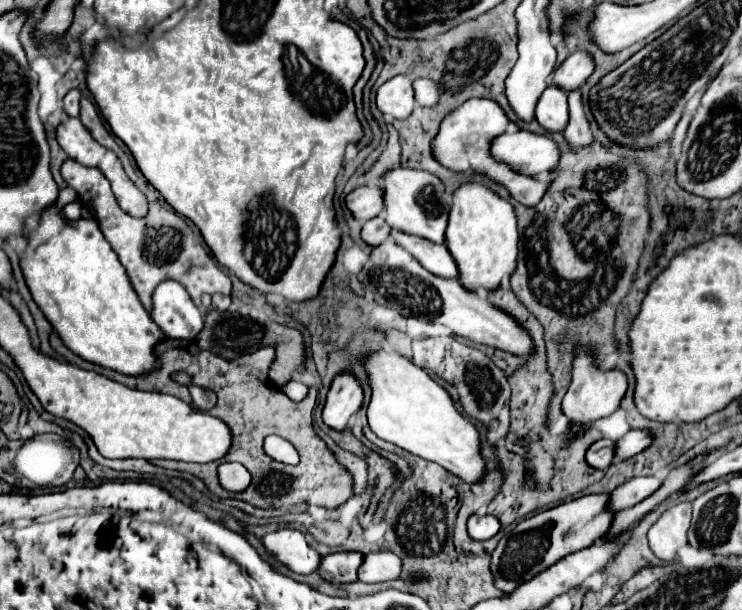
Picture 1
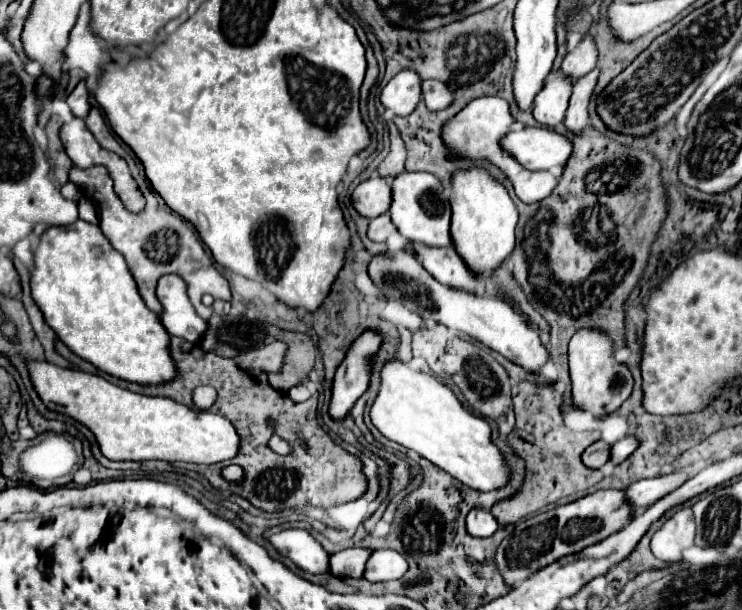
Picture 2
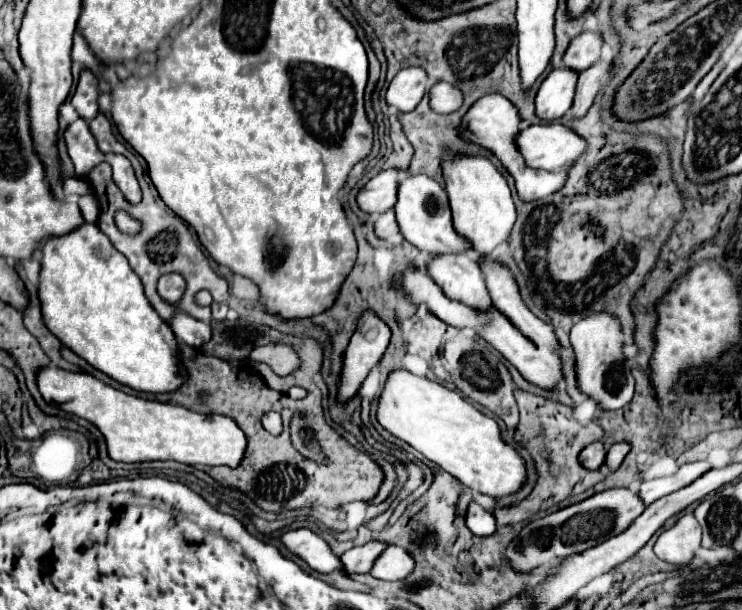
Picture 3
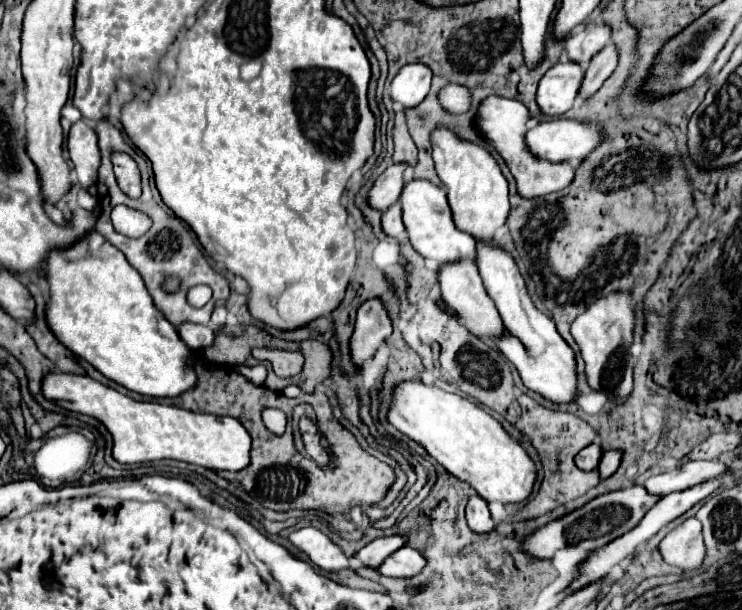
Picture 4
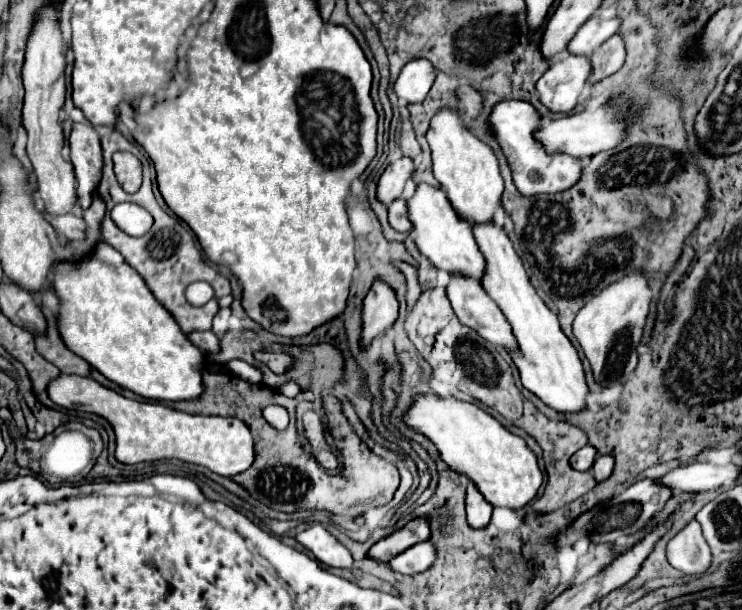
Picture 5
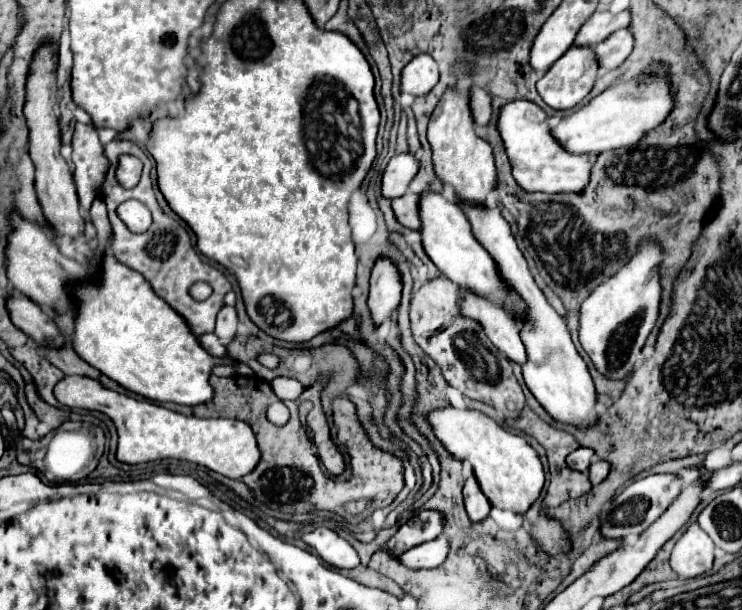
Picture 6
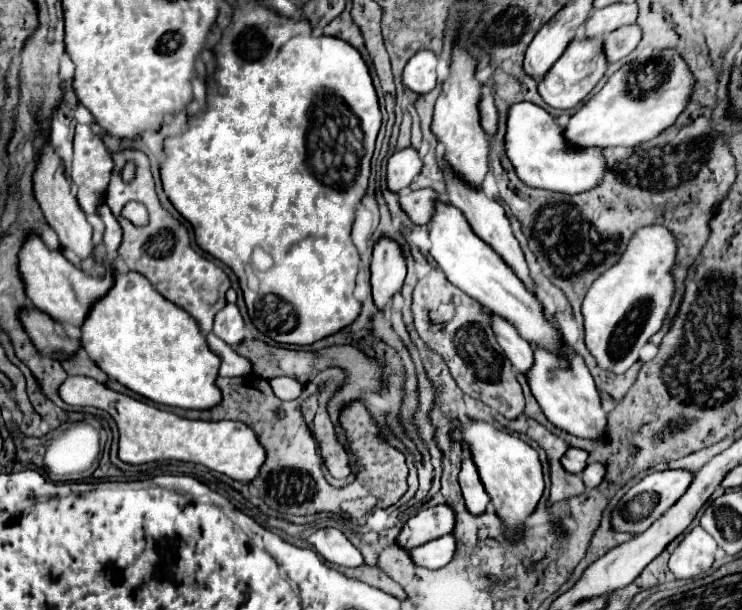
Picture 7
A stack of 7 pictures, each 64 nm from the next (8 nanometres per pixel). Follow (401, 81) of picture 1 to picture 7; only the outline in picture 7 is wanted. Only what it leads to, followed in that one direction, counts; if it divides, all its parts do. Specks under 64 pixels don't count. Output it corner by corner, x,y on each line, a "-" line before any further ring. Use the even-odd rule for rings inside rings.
420,50
404,68
404,84
416,94
426,94
436,86
438,56
430,50

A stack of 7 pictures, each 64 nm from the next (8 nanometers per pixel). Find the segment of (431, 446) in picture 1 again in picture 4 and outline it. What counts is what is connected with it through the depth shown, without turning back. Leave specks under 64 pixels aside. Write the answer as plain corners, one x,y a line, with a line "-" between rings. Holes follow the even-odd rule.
404,382
396,388
388,422
420,442
450,474
468,482
488,502
518,504
534,490
538,472
528,452
496,418
466,398
422,382

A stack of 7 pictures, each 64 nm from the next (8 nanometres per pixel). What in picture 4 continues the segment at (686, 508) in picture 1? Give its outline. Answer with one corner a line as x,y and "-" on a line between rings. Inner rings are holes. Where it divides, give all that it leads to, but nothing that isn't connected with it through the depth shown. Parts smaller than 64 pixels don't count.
696,518
684,520
660,542
660,554
664,562
678,566
684,572
698,570
706,558
700,522

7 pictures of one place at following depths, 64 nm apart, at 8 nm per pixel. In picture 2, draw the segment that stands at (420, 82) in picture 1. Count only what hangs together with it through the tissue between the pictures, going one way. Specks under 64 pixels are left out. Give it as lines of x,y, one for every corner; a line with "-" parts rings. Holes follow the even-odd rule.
424,80
422,98
424,98
428,110
432,110
432,112
444,110
452,104
452,92
448,92
448,86
440,80

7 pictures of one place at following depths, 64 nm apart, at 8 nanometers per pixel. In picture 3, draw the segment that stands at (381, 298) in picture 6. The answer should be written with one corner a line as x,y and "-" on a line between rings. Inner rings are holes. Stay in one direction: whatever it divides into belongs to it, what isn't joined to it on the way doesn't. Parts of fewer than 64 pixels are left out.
366,308
360,316
360,322
356,326
356,332
350,338
350,344
344,356
340,394
338,394
342,402
346,402
358,392
368,370
384,354
388,340
390,340
388,324
382,318
378,318
372,308

